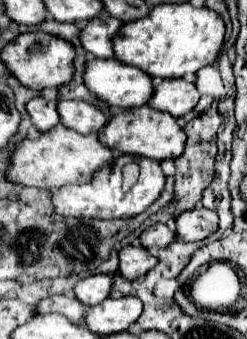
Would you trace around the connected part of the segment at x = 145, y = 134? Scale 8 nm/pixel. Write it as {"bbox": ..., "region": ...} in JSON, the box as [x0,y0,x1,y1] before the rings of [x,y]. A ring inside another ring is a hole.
{"bbox":[99,107,185,159],"region":[[[135,107],[135,109],[127,109],[125,113],[113,115],[109,119],[109,123],[103,127],[103,131],[99,133],[99,139],[115,149],[117,153],[125,153],[125,155],[139,155],[139,157],[149,157],[149,159],[177,159],[183,153],[185,147],[185,131],[183,127],[177,125],[177,119],[167,115],[167,111],[155,111],[153,107]]]}

